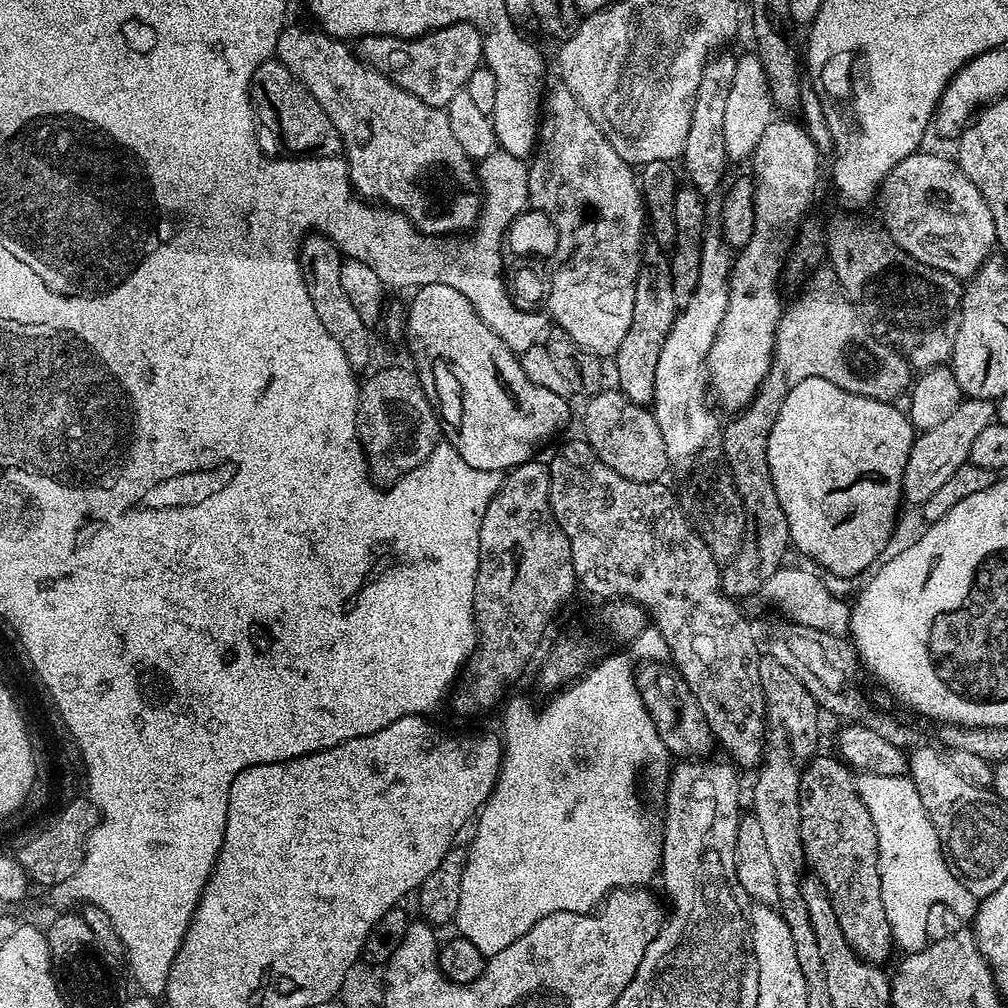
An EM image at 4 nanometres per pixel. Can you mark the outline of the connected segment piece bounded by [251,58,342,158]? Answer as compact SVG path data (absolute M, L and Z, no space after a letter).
M275 58L262 62L252 75L252 106L256 119L272 132L280 135L280 140L289 148L292 154L307 154L308 156L339 157L342 152L340 135L330 122L326 110L318 106L314 94L286 70L282 61Z

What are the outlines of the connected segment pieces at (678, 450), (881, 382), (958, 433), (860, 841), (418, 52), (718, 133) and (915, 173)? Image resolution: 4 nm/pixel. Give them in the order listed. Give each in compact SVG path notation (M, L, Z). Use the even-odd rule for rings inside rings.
M709 227L700 241L698 286L694 286L690 298L683 301L676 313L676 320L668 327L661 354L654 366L650 415L656 419L669 465L672 466L687 465L695 460L700 451L713 443L712 435L718 432L716 416L712 413L713 405L710 403L707 363L718 326L722 326L722 314L726 314L728 274L732 271L733 259L733 253L720 237L719 227Z
M821 266L818 268L811 269L808 281L804 284L804 289L800 292L800 297L793 302L792 305L785 307L783 309L780 324L776 328L776 348L772 351L772 365L770 366L766 378L761 382L760 389L754 394L751 404L747 408L735 413L731 417L732 420L728 425L723 425L722 436L724 432L724 441L722 441L722 447L724 449L724 457L726 462L730 466L732 471L732 477L734 478L734 486L738 490L738 494L742 498L742 506L744 507L744 541L742 546L738 550L738 554L734 554L734 558L729 564L723 565L722 571L720 573L720 584L724 587L724 593L727 596L733 598L741 598L740 596L752 596L761 591L766 582L766 578L770 578L770 574L774 574L774 570L778 570L785 563L784 555L790 552L790 541L788 539L788 527L786 526L786 514L782 514L782 502L778 502L778 494L774 490L774 482L772 481L772 475L770 474L770 466L768 465L768 439L770 438L770 430L772 429L772 422L778 418L778 410L782 406L782 402L786 398L786 394L790 394L790 390L794 386L798 386L798 382L802 382L806 378L825 378L826 382L832 382L834 386L838 386L839 389L846 390L850 394L858 394L859 396L869 396L875 400L887 400L889 402L895 401L897 398L895 396L903 397L905 393L909 391L910 385L914 380L914 369L903 356L900 355L899 351L888 345L887 343L879 344L876 340L863 340L860 336L855 336L854 333L848 332L848 322L850 322L848 316L842 314L834 314L834 290L837 288L836 276L832 272L831 267Z
M961 399L960 405L934 430L926 430L919 433L913 439L910 458L906 462L904 471L903 499L912 506L922 506L934 494L934 490L939 490L958 466L969 463L968 455L974 446L974 438L986 430L986 426L994 423L996 415L995 403L991 400L969 400Z
M824 755L813 756L800 773L800 833L804 858L811 875L820 880L828 891L834 914L838 918L838 926L842 926L842 934L846 934L846 942L850 942L856 953L869 964L880 966L894 952L894 941L892 927L886 918L886 906L882 906L880 855L874 818L870 818L870 810L866 810L858 794L853 769L835 755Z
M451 24L439 28L437 32L428 32L411 40L401 40L398 36L361 36L355 41L354 51L360 61L378 70L378 74L393 80L402 90L414 94L414 98L426 102L426 106L447 109L448 103L463 89L470 74L474 74L474 70L481 67L484 41L471 24Z
M728 50L713 55L702 70L702 82L698 82L682 165L684 164L684 172L688 175L687 183L698 189L701 194L715 190L716 183L720 180L720 171L723 170L724 164L726 165L722 118L725 117L726 98L729 97L734 81L736 59L737 57L728 53Z
M925 150L912 151L909 156L902 158L894 170L878 189L878 205L884 211L883 227L891 234L892 240L899 248L906 250L918 262L930 266L934 270L942 270L955 276L957 280L967 281L989 259L991 248L997 247L994 218L990 214L990 206L986 206L986 198L966 178L955 159L935 156Z

